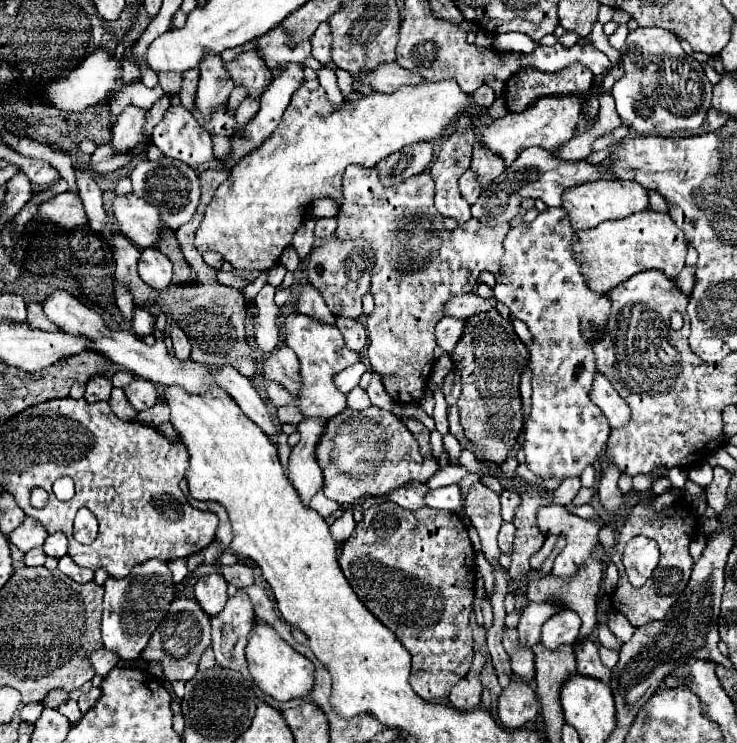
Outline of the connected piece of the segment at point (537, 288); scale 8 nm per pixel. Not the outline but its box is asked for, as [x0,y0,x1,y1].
[495,207,611,479]

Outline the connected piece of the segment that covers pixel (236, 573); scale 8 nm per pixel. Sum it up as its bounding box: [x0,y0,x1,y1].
[221,563,253,589]

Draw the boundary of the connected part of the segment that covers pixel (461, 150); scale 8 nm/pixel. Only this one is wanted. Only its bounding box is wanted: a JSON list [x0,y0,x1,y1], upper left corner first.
[431,131,473,223]

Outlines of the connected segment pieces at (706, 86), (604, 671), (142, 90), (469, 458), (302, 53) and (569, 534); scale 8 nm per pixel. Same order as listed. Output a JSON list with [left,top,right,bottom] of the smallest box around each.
[[611,27,713,135],[573,639,611,683],[111,83,165,125],[459,449,483,477],[259,27,311,69],[537,505,601,577]]

